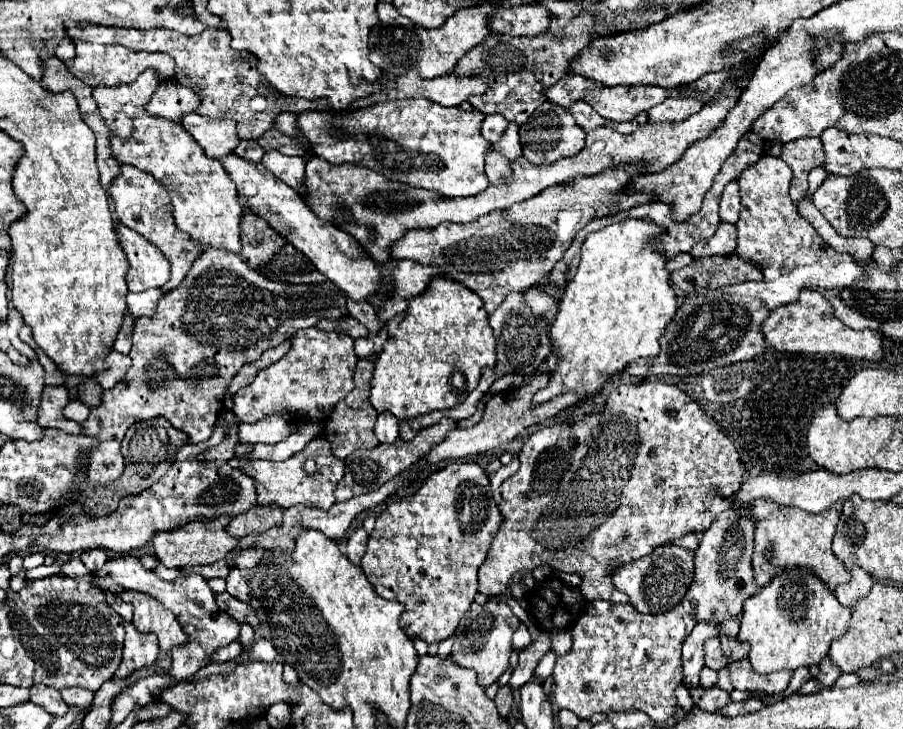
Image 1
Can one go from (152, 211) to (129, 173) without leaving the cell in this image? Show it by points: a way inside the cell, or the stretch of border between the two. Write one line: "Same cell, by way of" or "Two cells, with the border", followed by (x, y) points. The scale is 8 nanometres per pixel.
Same cell, by way of (147, 185)

